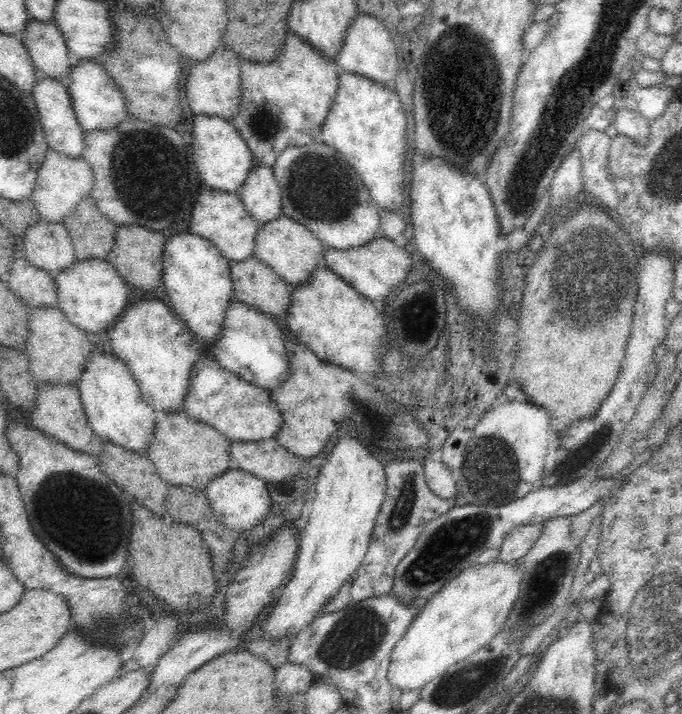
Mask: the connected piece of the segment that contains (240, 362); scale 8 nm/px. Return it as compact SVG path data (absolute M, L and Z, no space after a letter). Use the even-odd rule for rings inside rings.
M233 300L226 309L223 327L214 346L212 356L220 367L263 390L271 392L279 388L290 376L292 369L279 323L256 307Z

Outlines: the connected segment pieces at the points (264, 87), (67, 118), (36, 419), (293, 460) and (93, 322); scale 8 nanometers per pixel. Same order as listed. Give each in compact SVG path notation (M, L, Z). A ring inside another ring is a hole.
M292 32L286 35L278 60L264 64L240 61L241 101L234 118L236 130L250 147L255 162L273 167L285 148L313 143L319 136L337 97L341 69Z
M38 77L33 94L49 148L69 158L83 158L84 131L77 121L66 83L52 77Z
M39 384L36 405L32 410L32 426L38 431L63 442L68 447L92 456L103 452L104 442L91 429L87 422L77 386L60 384Z
M276 439L231 442L229 453L236 468L278 487L285 487L286 480L306 466L302 457L286 451Z
M86 259L74 261L55 278L58 308L64 312L68 321L84 331L97 343L101 343L107 330L123 314L130 304L127 282L106 260Z

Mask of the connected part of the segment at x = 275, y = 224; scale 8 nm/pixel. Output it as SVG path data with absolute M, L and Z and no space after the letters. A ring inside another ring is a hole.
M280 215L276 220L261 225L255 238L253 254L257 259L272 267L277 275L295 289L305 285L312 273L323 266L322 256L325 247L304 225L289 219L286 215Z

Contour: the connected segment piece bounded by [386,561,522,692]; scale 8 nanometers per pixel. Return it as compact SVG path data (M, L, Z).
M496 561L486 565L474 564L444 584L421 604L407 634L392 648L386 672L390 685L402 692L421 689L447 668L488 645L508 618L520 590L520 578L522 569L516 569L516 563Z

